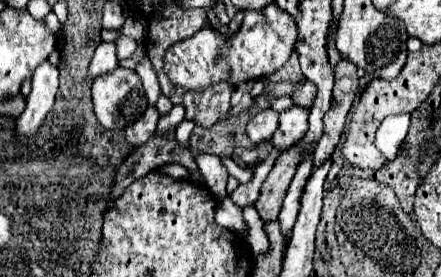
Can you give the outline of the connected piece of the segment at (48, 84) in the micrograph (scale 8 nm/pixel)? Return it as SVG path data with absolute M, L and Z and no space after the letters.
M42 62L32 76L32 92L26 98L26 110L18 118L18 138L28 140L32 138L40 124L44 122L46 114L54 106L54 98L58 92L58 68L50 62Z

